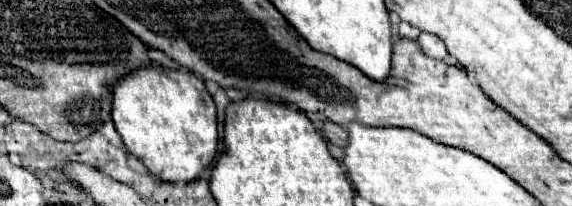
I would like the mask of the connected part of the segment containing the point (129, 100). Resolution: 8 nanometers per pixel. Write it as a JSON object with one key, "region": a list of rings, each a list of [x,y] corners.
{"region":[[[159,64],[141,66],[137,74],[129,74],[129,78],[123,78],[113,86],[113,122],[117,132],[121,134],[127,150],[139,158],[147,170],[173,184],[187,184],[193,182],[213,160],[217,150],[217,114],[215,114],[215,102],[209,96],[205,84],[201,78],[197,78],[193,72],[183,72]]]}

